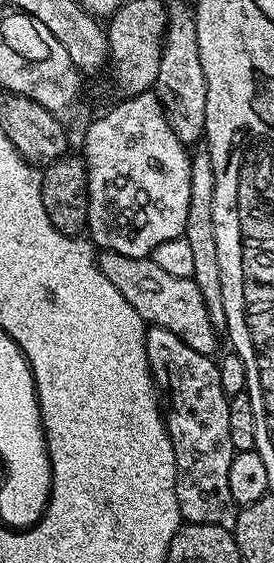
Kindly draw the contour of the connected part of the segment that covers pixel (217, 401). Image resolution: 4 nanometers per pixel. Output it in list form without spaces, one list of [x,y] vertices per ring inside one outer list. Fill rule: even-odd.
[[[150,326],[146,331],[146,359],[148,360],[151,371],[158,372],[158,370],[162,370],[163,376],[166,377],[166,390],[170,393],[170,407],[165,407],[164,417],[166,419],[166,431],[170,433],[170,439],[174,441],[176,468],[178,469],[176,472],[176,500],[178,501],[178,507],[180,508],[183,519],[187,523],[199,522],[200,524],[208,524],[209,526],[223,526],[225,530],[233,531],[236,520],[238,519],[239,507],[235,506],[232,500],[232,491],[228,488],[228,468],[232,468],[232,460],[236,451],[232,444],[232,436],[228,433],[230,398],[227,397],[224,388],[221,387],[219,363],[211,355],[201,354],[192,348],[188,348],[188,344],[184,344],[184,340],[180,340],[180,336],[176,336],[159,326]]]

